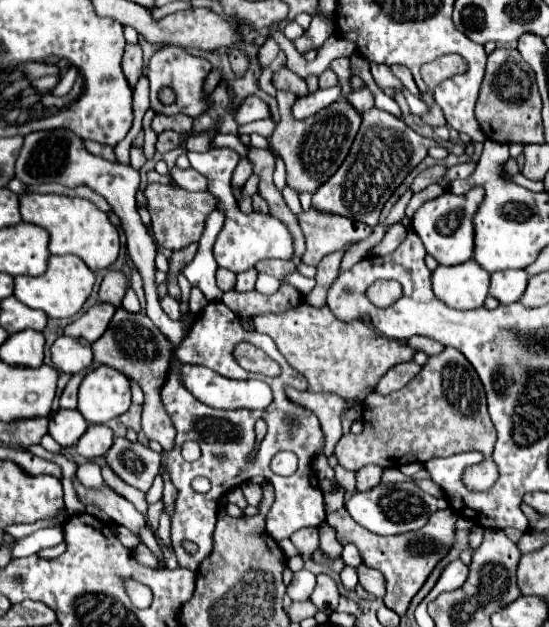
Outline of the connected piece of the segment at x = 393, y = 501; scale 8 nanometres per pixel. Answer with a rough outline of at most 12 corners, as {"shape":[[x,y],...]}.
{"shape":[[414,483],[374,485],[346,501],[378,535],[420,529],[446,509]]}

